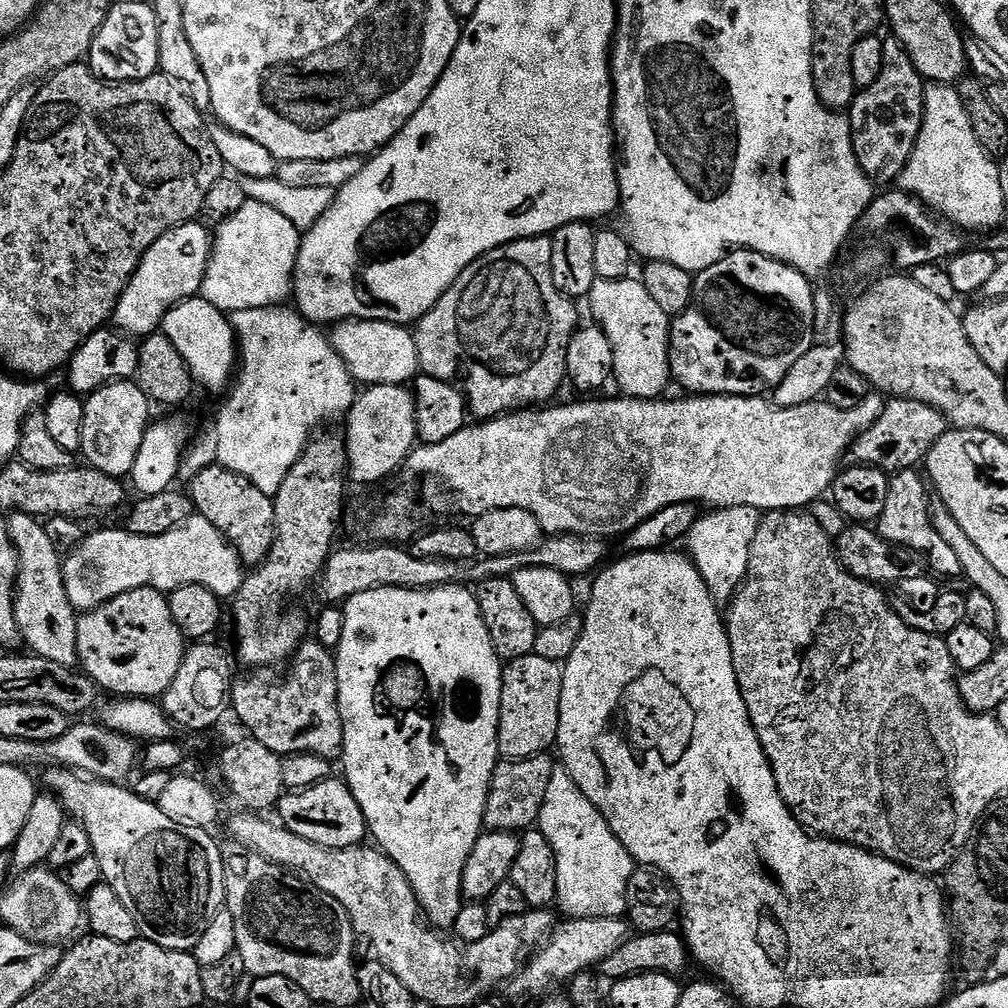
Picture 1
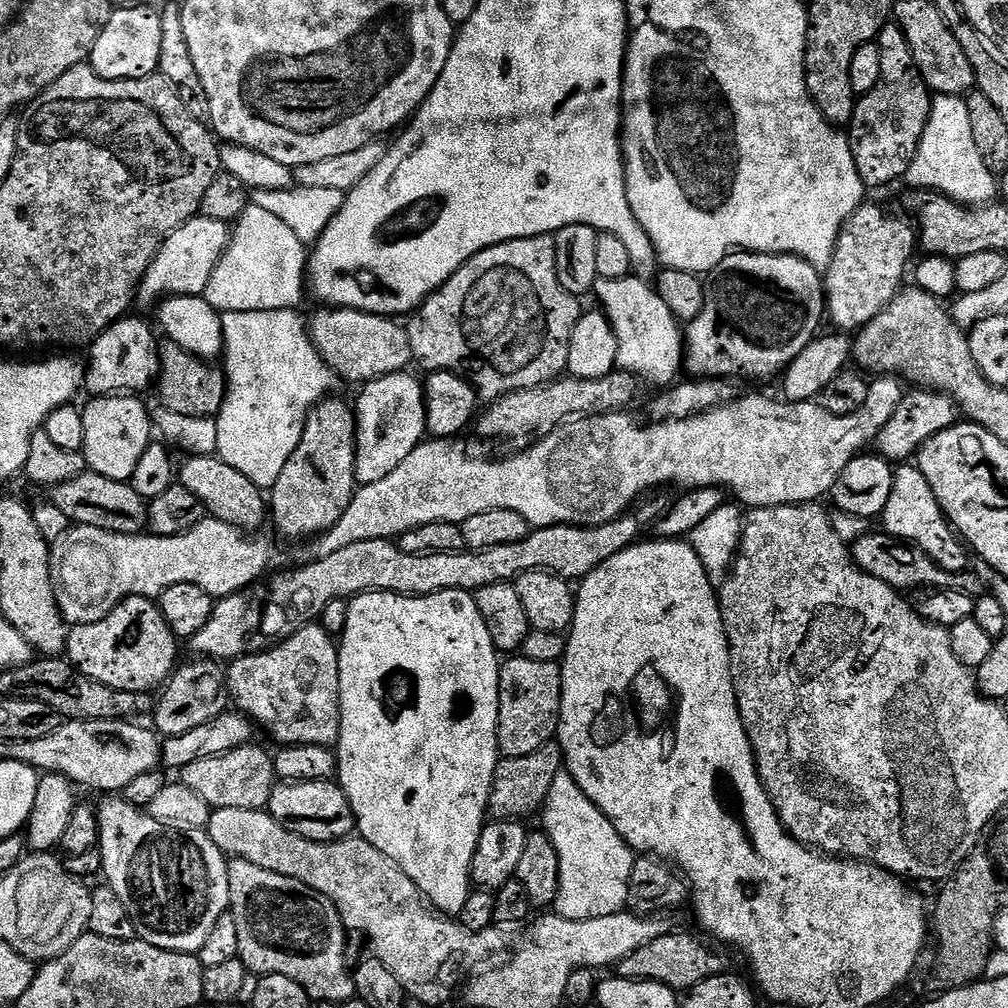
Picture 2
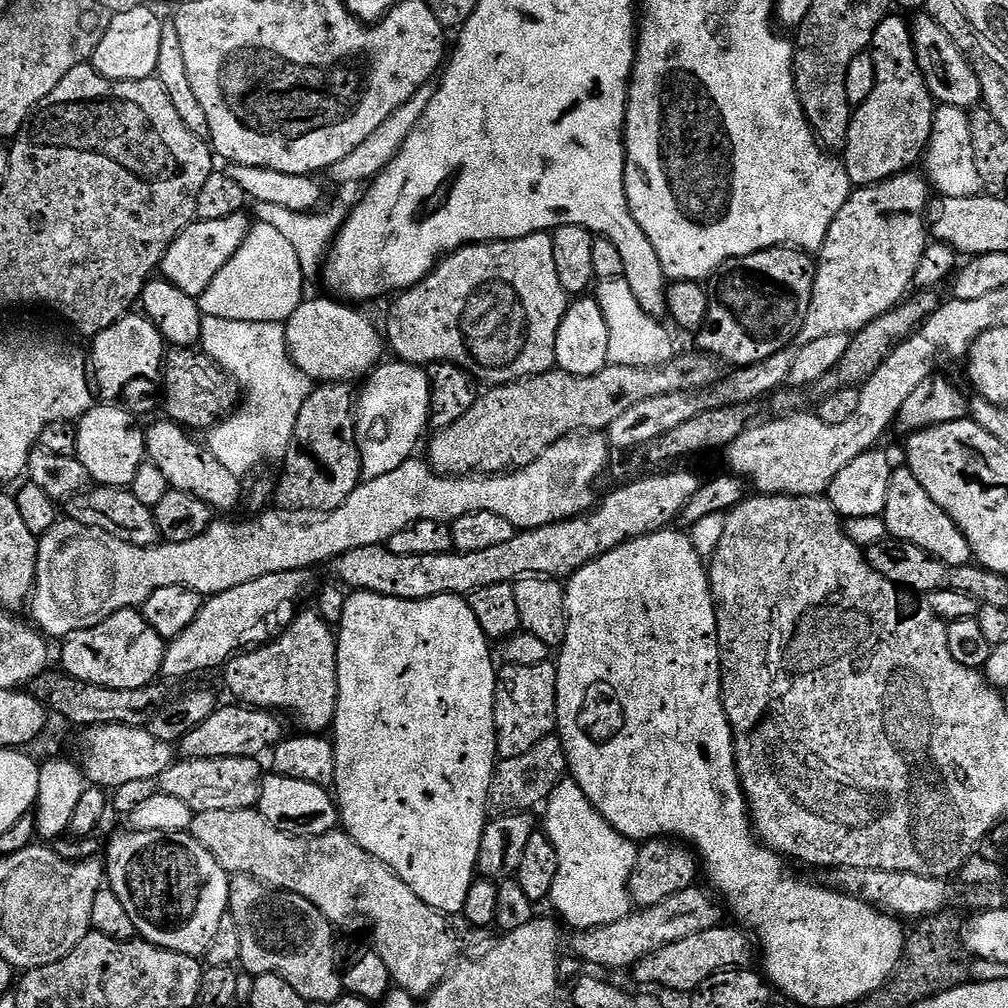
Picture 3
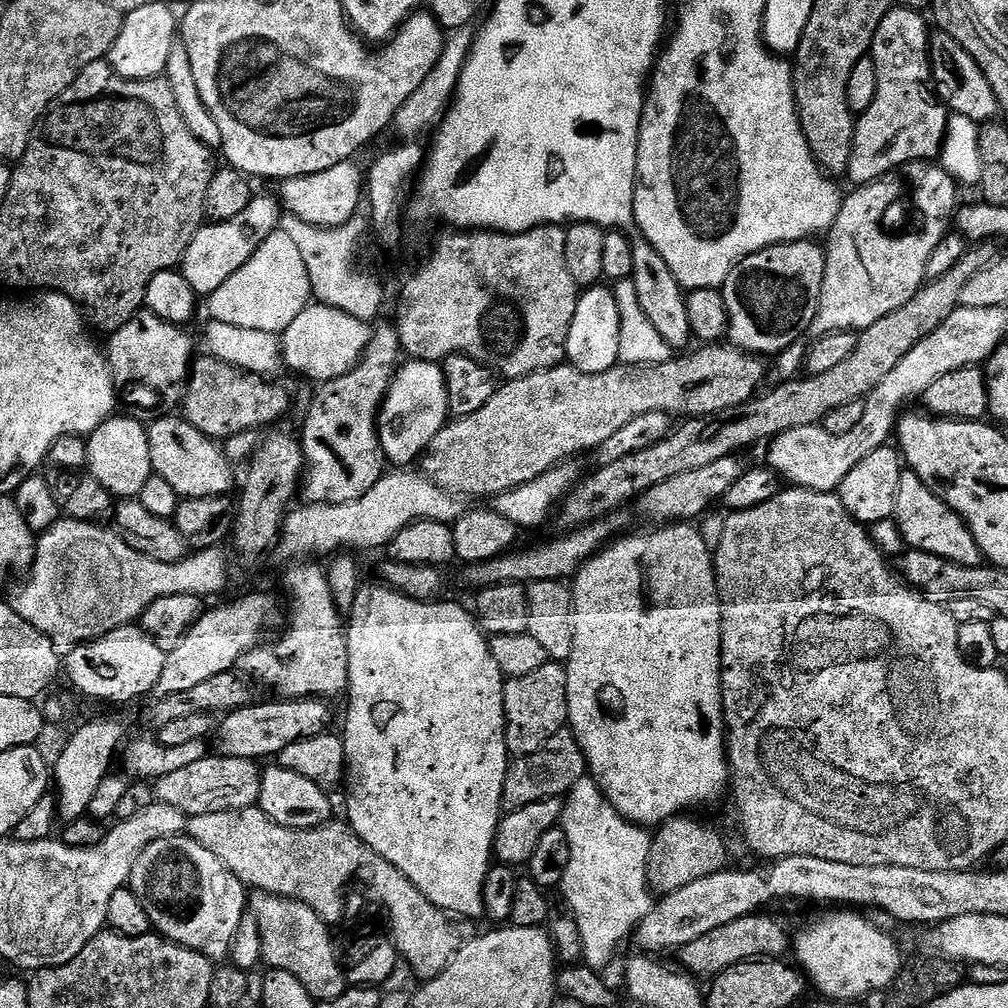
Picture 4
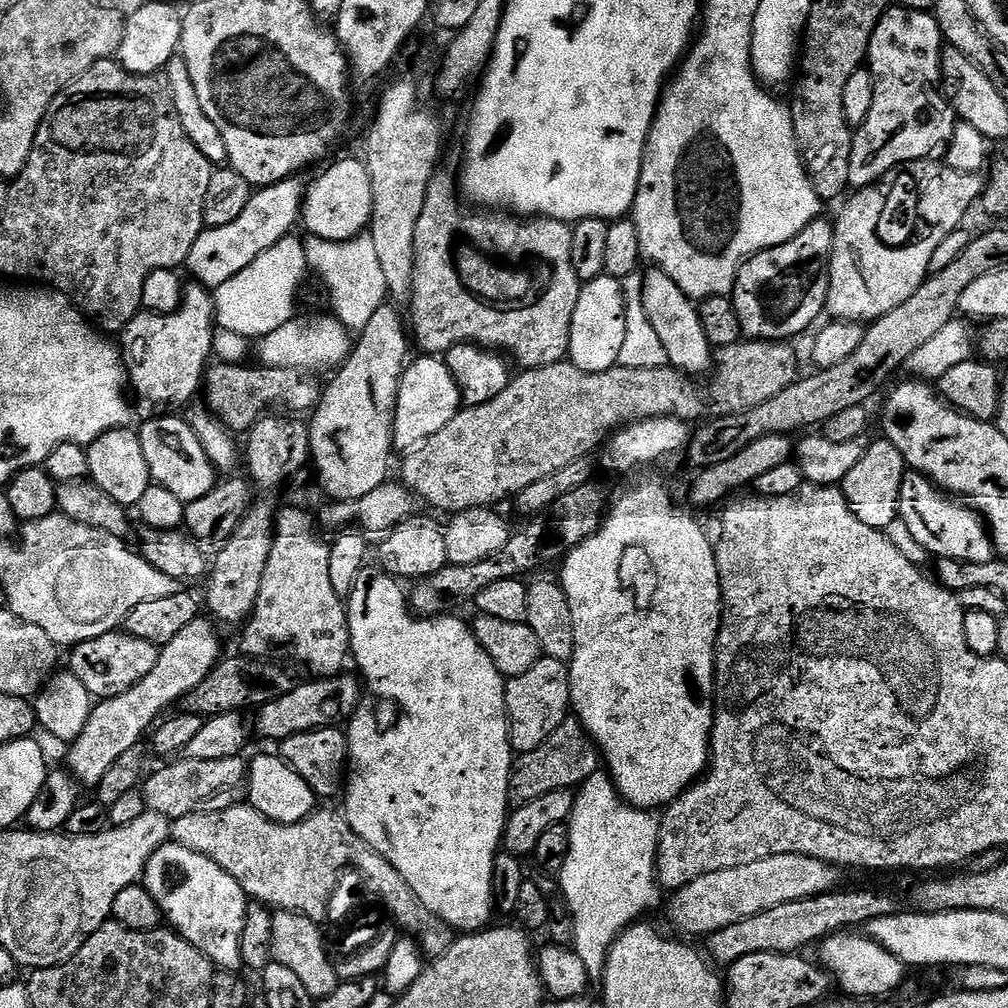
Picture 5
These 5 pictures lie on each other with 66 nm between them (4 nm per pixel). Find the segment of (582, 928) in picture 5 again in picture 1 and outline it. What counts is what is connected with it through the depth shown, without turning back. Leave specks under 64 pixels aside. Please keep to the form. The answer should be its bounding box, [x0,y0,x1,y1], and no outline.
[538,766,634,920]

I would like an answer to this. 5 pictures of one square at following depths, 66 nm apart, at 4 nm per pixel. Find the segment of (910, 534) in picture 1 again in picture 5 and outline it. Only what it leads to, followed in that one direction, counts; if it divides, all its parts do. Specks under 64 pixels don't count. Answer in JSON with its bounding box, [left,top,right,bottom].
[899,471,994,564]

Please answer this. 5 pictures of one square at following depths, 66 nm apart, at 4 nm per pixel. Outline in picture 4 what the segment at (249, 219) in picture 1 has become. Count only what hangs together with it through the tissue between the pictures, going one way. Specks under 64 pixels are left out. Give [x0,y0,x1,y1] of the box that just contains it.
[207,230,312,334]

